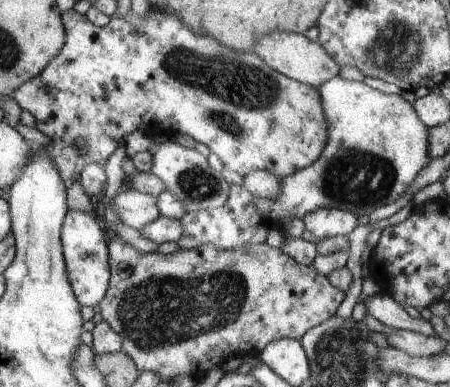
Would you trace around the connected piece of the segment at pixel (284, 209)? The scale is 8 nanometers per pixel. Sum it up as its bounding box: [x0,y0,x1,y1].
[177,75,431,249]

